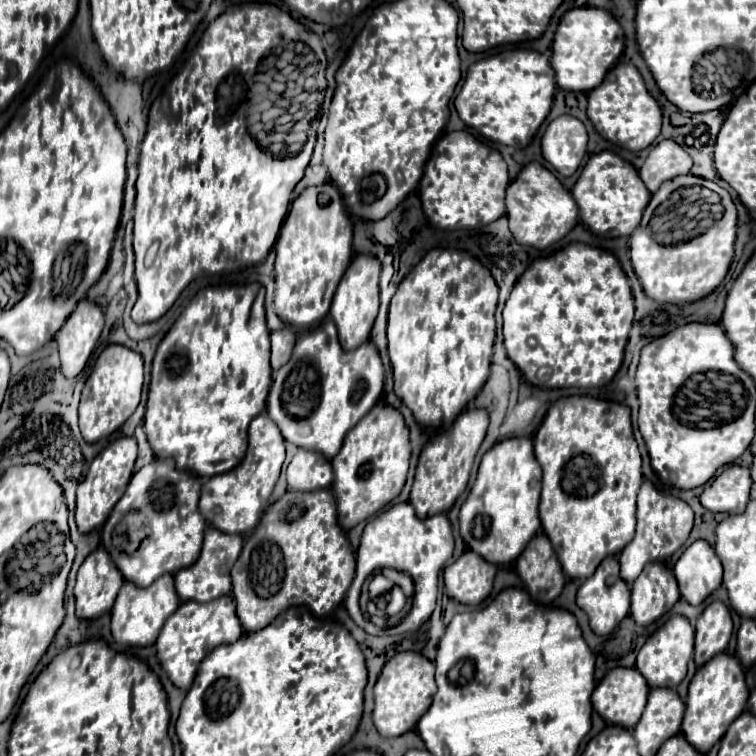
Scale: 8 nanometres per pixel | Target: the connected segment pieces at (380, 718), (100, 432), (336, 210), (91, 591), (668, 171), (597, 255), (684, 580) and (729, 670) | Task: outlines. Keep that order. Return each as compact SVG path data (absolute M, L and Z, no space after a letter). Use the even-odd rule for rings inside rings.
M399 652L383 666L373 690L375 692L373 722L379 734L393 738L415 728L419 718L429 710L433 696L437 692L433 674L435 674L435 664L417 652Z
M111 344L107 346L91 372L91 376L85 382L81 394L81 404L79 404L79 428L85 438L85 442L93 444L99 438L105 438L113 434L117 428L123 426L123 422L135 412L139 406L143 388L143 358L141 354L119 346Z
M331 182L307 188L291 204L275 244L275 312L285 324L307 326L329 312L333 292L351 262L351 228L343 198Z
M103 546L91 552L77 572L75 584L75 604L77 618L91 620L113 608L119 588L125 578L113 564L111 556Z
M663 140L649 152L643 168L639 170L639 176L649 192L657 192L663 182L681 174L689 174L691 166L693 160L681 146L677 146L677 142Z
M573 242L549 258L535 260L513 288L503 310L505 348L533 386L605 386L623 362L634 311L631 286L617 258L611 252Z
M695 540L681 554L673 572L679 582L681 596L693 606L701 604L711 592L715 592L723 578L721 560L705 540Z
M717 654L713 656L705 666L697 670L689 684L689 696L687 696L687 710L683 718L683 736L687 742L699 750L701 754L707 754L715 742L721 740L729 724L743 712L745 702L749 698L749 690L745 684L745 674L735 656L729 654Z

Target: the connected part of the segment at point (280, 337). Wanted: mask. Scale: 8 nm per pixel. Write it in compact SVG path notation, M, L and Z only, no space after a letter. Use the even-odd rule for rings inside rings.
M291 328L271 332L271 368L279 370L289 362L293 346L295 346L295 332Z

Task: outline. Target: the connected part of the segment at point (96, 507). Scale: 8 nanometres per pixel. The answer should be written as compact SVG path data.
M117 438L115 442L111 442L91 464L85 480L81 482L81 486L77 488L77 510L75 510L75 522L79 532L87 534L99 526L105 524L105 520L109 518L113 506L119 502L119 498L123 496L131 474L133 474L133 466L135 466L135 458L137 458L137 440L135 438Z

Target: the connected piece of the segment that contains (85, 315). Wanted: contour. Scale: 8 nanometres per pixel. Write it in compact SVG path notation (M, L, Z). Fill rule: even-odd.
M81 300L77 310L67 318L65 326L57 332L61 372L65 378L75 378L87 364L103 330L103 312L97 304Z

